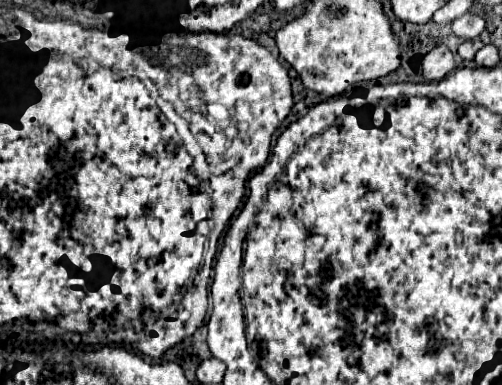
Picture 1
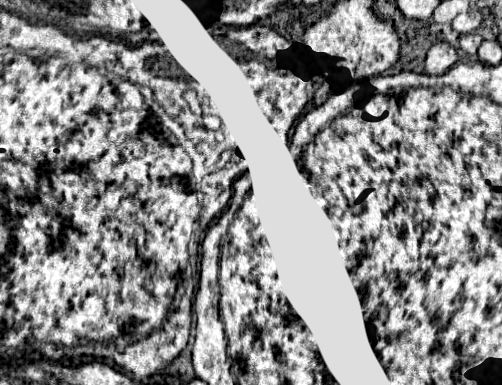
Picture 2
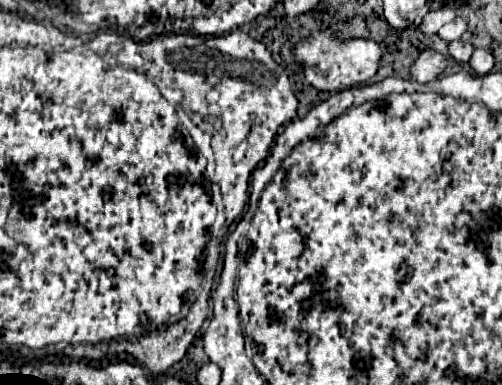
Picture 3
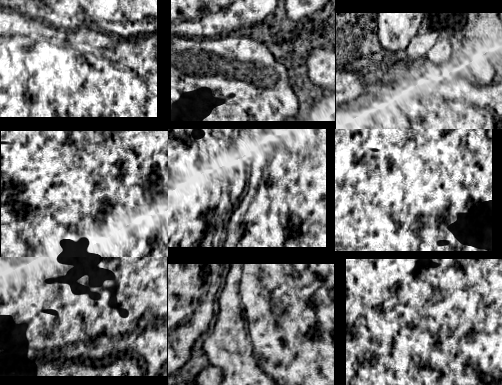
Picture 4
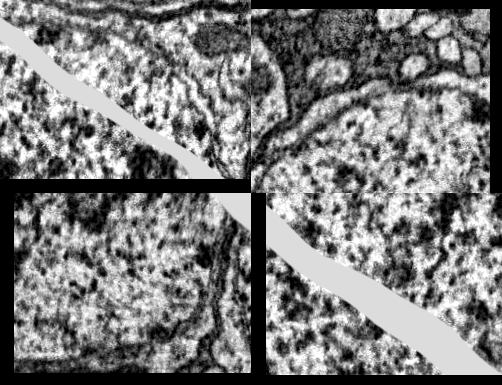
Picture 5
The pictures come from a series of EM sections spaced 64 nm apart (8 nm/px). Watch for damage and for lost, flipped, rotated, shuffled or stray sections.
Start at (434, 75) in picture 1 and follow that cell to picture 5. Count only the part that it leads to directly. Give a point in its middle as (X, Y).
(414, 67)

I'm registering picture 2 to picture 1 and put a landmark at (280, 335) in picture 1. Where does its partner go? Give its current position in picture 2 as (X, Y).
(258, 351)

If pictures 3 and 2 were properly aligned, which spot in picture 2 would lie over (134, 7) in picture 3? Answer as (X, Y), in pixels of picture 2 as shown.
(126, 14)

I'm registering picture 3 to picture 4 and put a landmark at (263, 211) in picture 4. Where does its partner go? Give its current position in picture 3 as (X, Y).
(263, 228)

